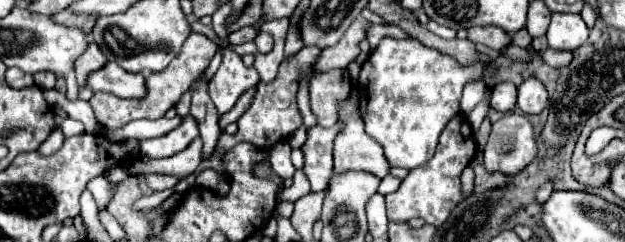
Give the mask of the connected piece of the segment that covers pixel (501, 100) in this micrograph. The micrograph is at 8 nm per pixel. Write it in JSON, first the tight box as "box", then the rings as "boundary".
{"box":[490,83,516,113],"boundary":[[[498,83],[492,89],[492,97],[490,97],[490,107],[494,107],[496,111],[508,113],[516,107],[516,85],[514,83]]]}

